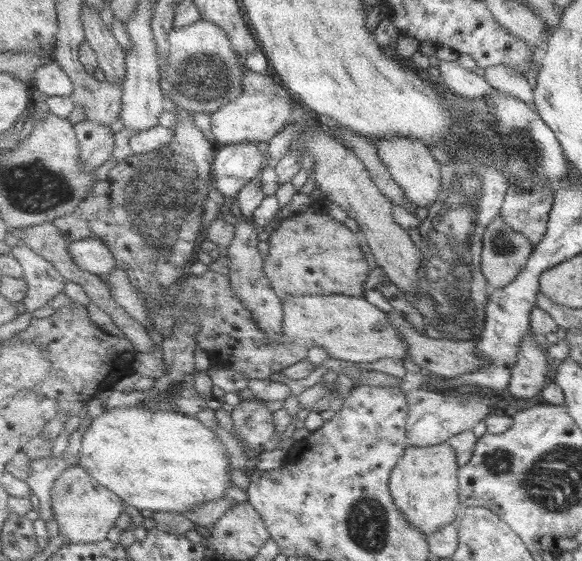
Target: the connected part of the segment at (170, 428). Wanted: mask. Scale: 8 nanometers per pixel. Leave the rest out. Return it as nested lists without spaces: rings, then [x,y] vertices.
[[[138,405],[106,410],[95,418],[84,433],[81,466],[140,511],[185,514],[195,506],[224,498],[229,488],[236,486],[232,480],[233,466],[228,459],[228,451],[218,431],[205,426],[196,416],[160,409],[154,411],[148,406]]]

